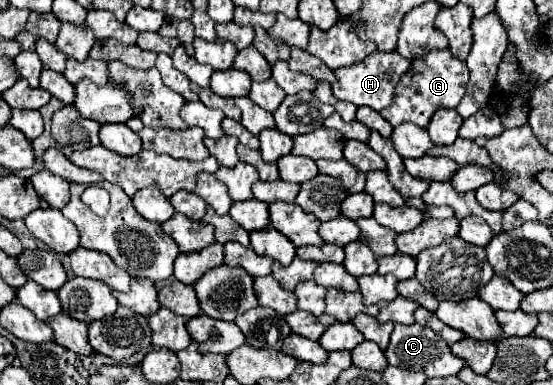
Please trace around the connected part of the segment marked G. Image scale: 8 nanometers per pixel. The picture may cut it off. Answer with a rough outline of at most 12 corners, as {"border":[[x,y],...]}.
{"border":[[448,49],[412,61],[380,115],[426,127],[458,107],[466,63]]}

